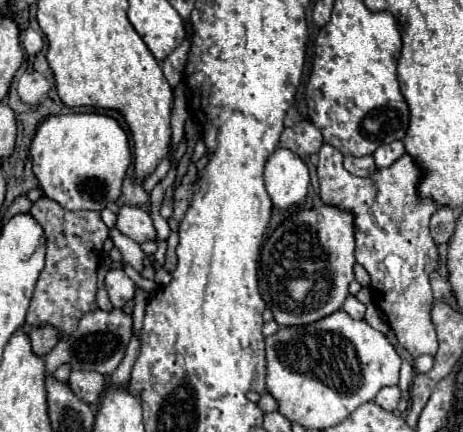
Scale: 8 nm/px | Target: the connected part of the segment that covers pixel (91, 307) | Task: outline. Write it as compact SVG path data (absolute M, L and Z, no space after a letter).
M41 197L29 209L29 215L37 219L47 237L47 261L33 291L31 307L27 311L29 327L43 327L49 323L61 331L61 339L69 339L77 331L79 319L99 309L97 307L97 263L103 249L103 241L109 237L107 225L97 211L67 211L55 201Z

